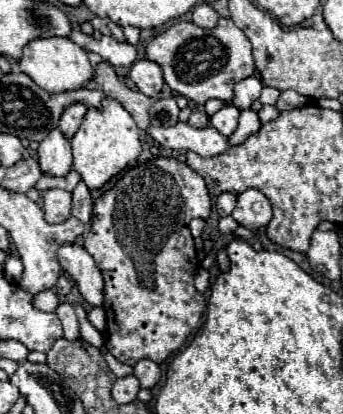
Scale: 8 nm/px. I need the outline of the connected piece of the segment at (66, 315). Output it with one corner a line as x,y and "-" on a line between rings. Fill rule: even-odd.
61,303
55,311
63,323
63,337
67,337
69,341
77,339
79,337
79,321
77,321
77,315
73,311
73,307
69,303

